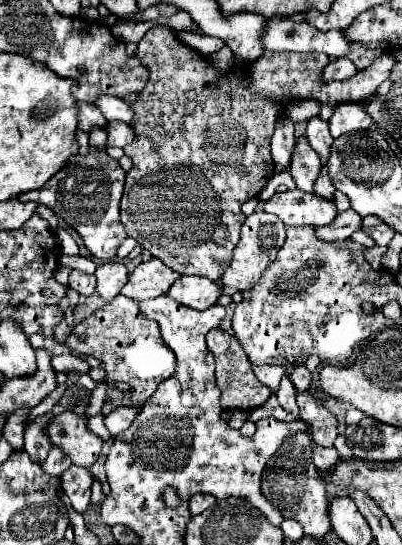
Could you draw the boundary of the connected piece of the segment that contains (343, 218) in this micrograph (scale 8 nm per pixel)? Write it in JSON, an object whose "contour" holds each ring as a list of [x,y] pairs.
{"contour":[[[345,210],[345,212],[339,212],[331,224],[315,228],[315,236],[323,242],[335,242],[335,240],[349,238],[359,228],[361,228],[359,214],[355,214],[355,210]]]}

